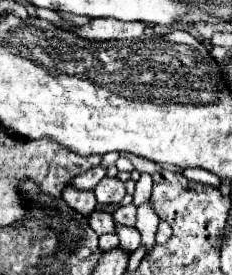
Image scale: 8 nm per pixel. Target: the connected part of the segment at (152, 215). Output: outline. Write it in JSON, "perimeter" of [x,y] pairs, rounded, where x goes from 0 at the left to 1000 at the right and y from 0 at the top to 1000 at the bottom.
{"perimeter":[[[634,731],[591,753],[591,833],[608,840],[608,884],[634,898],[634,913],[668,891],[668,847],[677,847],[685,789],[659,760],[659,738]]]}

